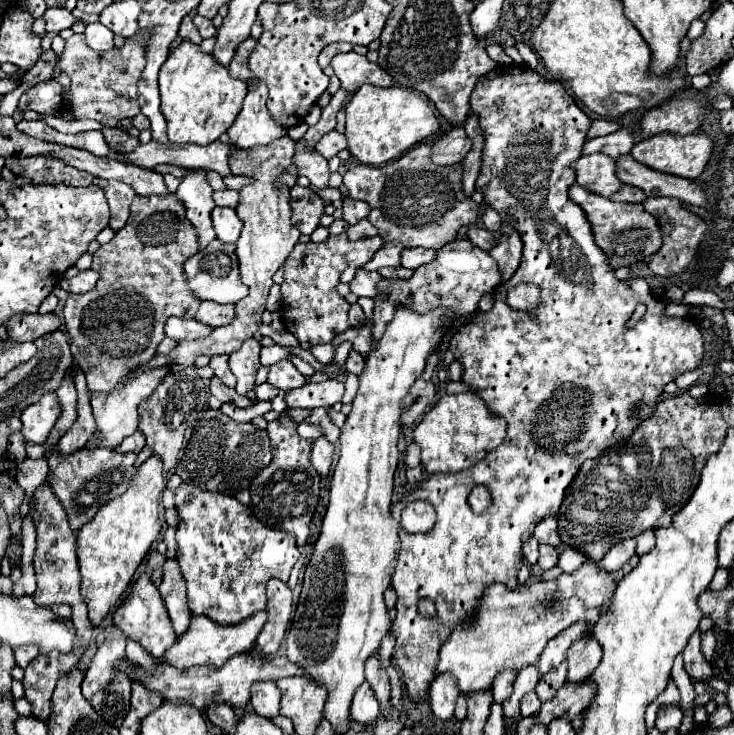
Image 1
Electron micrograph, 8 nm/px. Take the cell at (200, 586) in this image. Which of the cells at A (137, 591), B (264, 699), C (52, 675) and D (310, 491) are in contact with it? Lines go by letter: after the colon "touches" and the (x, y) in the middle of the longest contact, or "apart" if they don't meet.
A: apart
B: apart
C: apart
D: touches (273, 527)

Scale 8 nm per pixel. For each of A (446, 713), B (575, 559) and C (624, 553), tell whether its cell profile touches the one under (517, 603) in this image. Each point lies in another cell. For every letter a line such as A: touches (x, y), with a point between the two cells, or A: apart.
A: touches (454, 677)
B: touches (576, 569)
C: touches (605, 569)

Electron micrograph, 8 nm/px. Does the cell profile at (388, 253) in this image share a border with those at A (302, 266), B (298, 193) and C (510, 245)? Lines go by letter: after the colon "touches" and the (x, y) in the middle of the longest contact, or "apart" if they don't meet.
A: touches (374, 254)
B: apart
C: apart

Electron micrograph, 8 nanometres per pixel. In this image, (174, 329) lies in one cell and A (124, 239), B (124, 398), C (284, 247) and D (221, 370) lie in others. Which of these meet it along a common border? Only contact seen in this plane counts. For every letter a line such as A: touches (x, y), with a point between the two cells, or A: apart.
A: touches (175, 316)
B: apart
C: touches (198, 336)
D: apart

